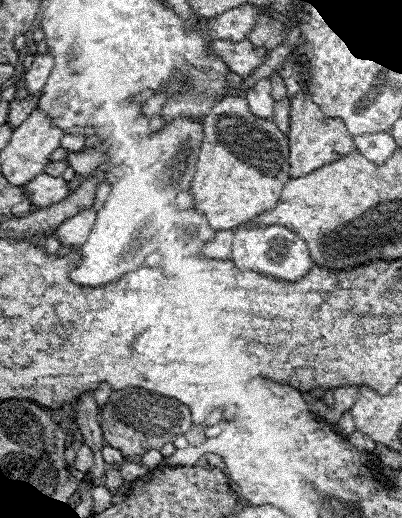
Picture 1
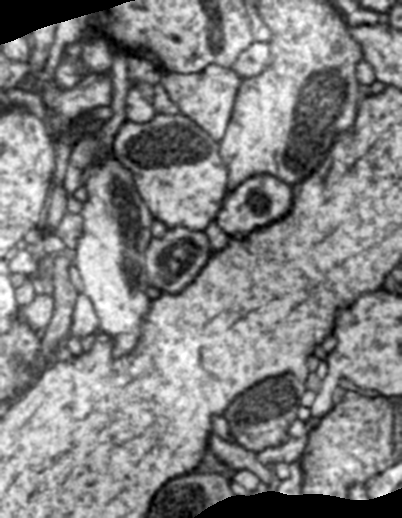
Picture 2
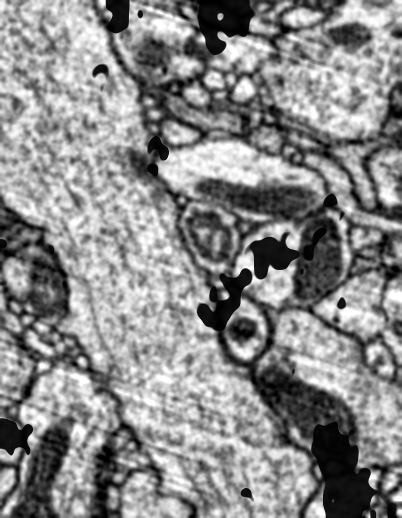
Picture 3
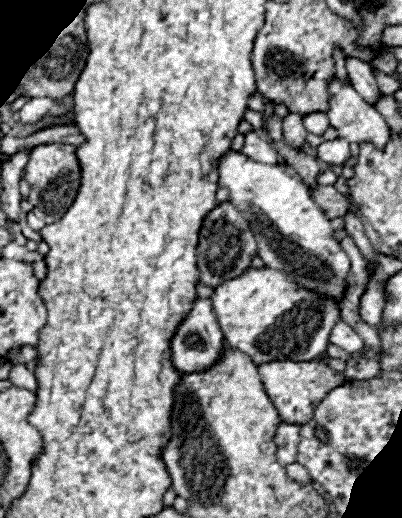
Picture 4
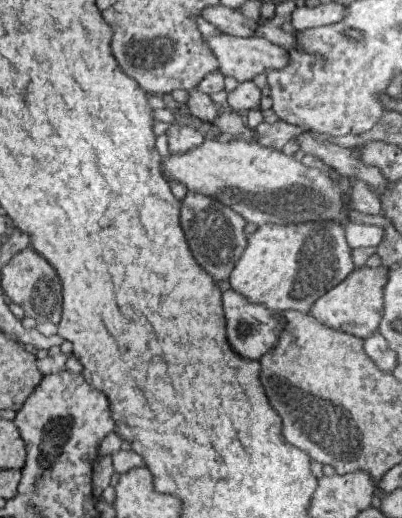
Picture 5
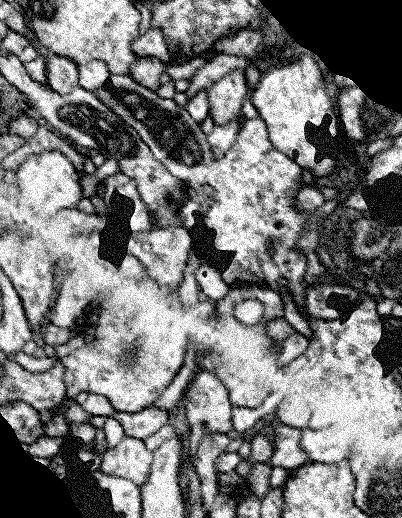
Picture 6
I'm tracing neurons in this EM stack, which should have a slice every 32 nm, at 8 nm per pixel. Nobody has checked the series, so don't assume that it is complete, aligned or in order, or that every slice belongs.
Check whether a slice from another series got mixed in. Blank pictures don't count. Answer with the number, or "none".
6

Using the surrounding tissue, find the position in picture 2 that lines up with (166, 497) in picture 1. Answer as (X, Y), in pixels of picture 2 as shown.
(334, 449)

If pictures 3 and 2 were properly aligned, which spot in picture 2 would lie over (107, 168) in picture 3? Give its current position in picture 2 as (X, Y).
(138, 374)

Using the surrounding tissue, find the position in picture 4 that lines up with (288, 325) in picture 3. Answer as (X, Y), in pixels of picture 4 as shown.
(232, 364)

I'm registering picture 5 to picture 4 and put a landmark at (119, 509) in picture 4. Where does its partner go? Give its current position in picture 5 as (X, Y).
(284, 508)

